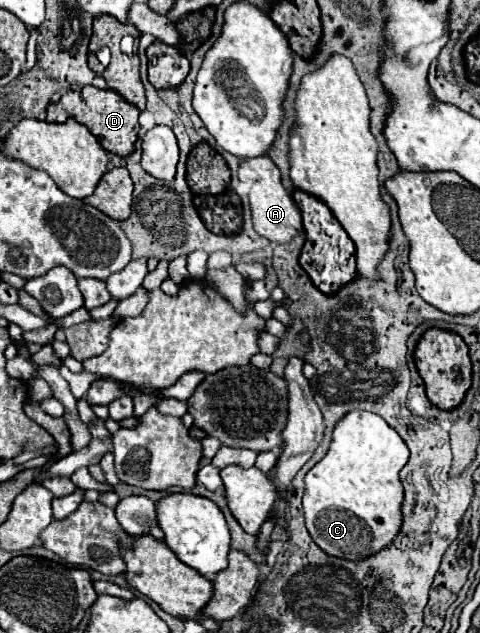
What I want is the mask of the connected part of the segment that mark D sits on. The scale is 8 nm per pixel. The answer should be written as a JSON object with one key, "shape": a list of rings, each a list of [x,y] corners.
{"shape":[[[79,86],[79,88],[71,88],[67,94],[63,94],[57,102],[51,102],[47,108],[47,122],[65,122],[69,116],[73,116],[79,124],[87,126],[93,136],[105,146],[105,150],[119,154],[119,156],[127,156],[133,152],[133,146],[137,142],[139,136],[139,110],[129,104],[127,100],[123,100],[117,92],[113,90],[101,90],[95,86]]]}

